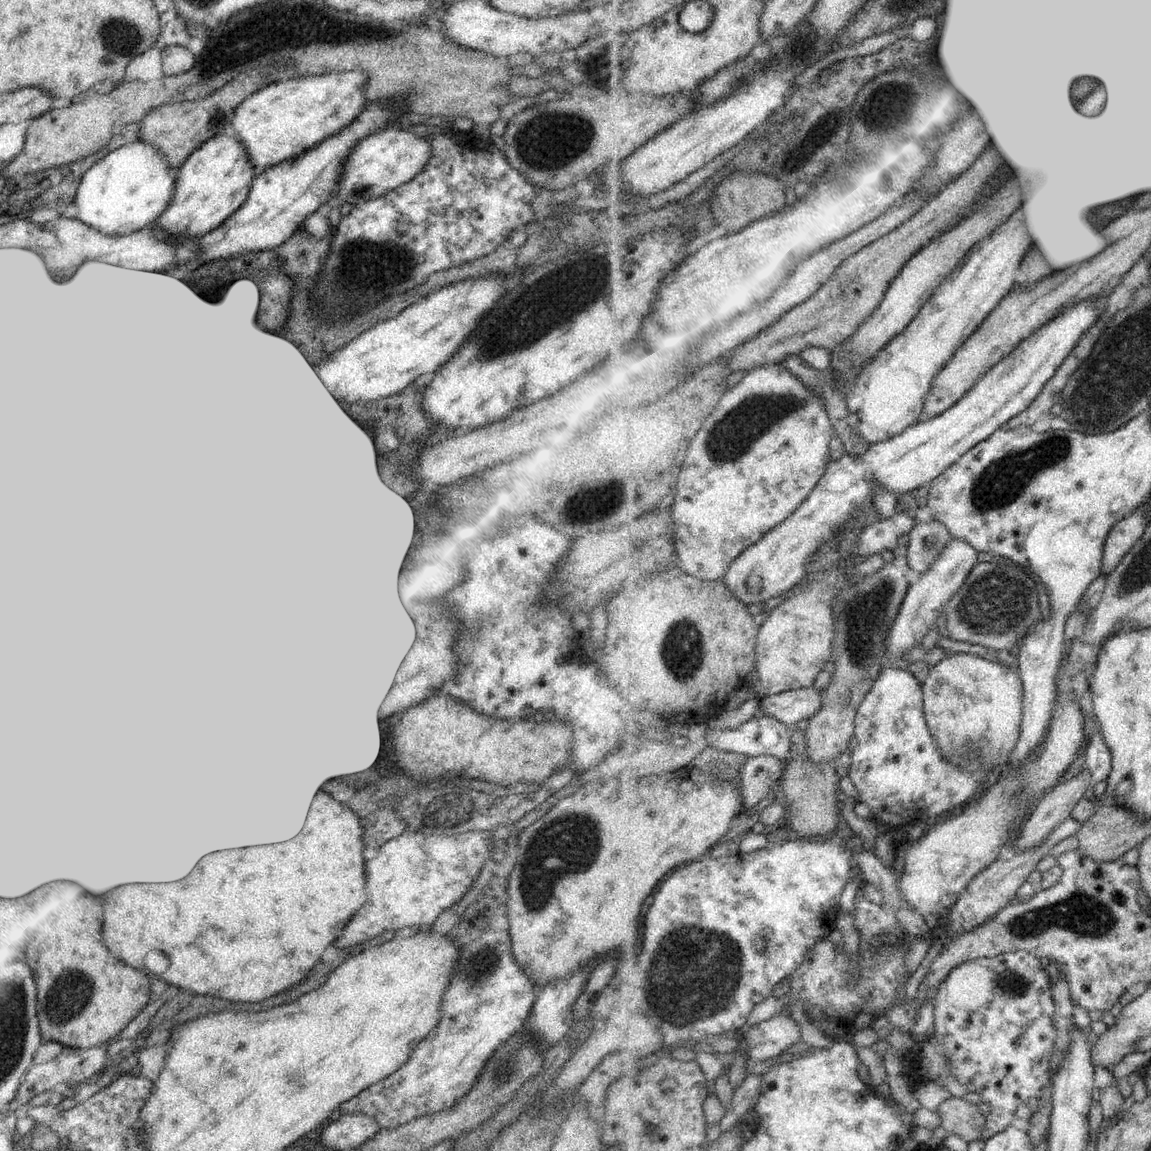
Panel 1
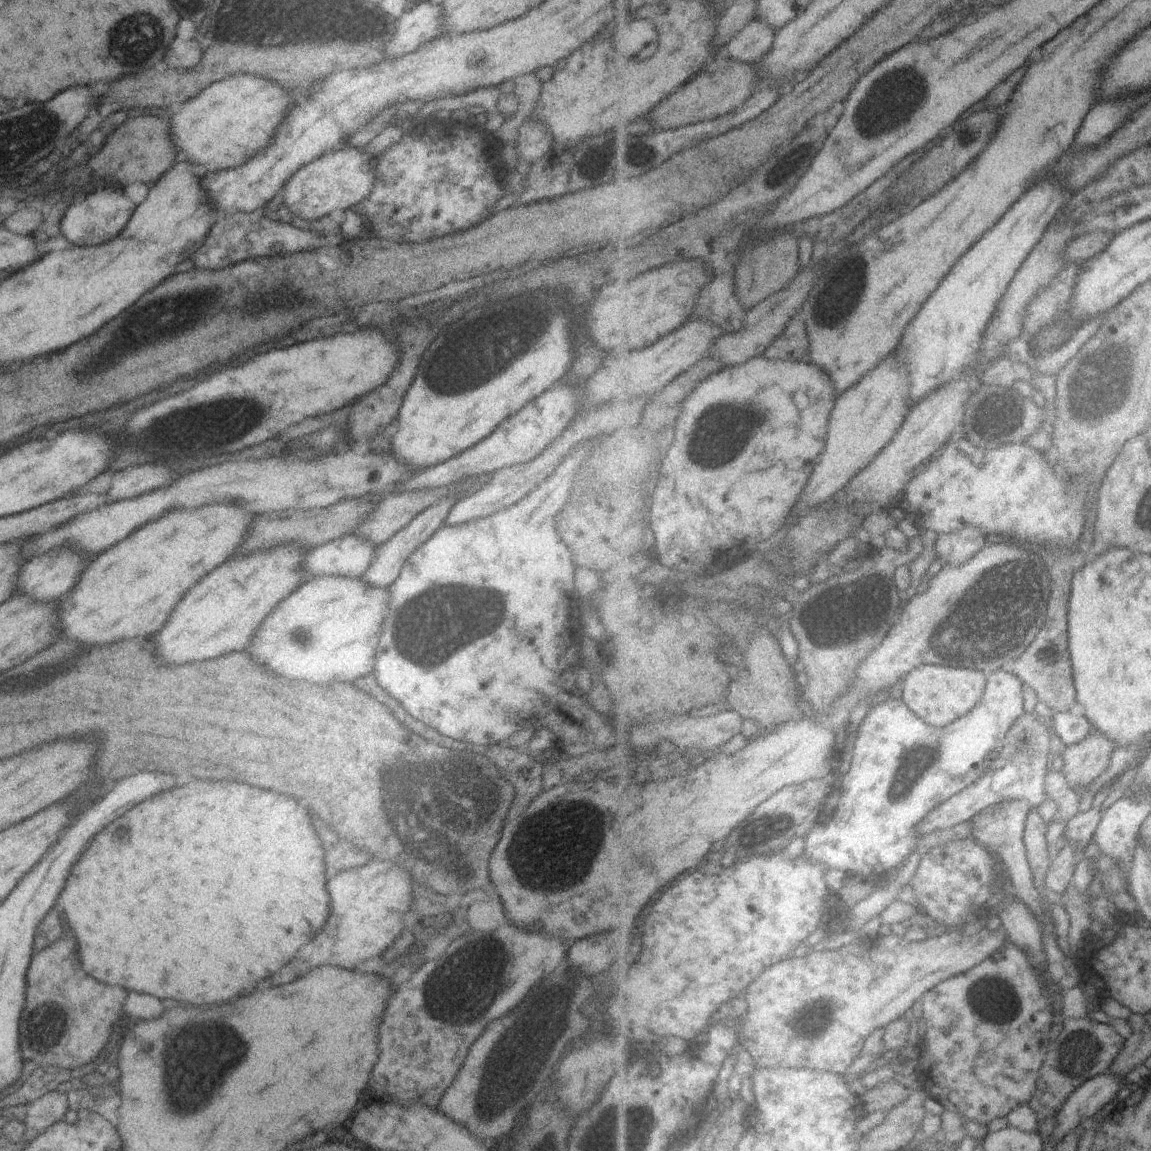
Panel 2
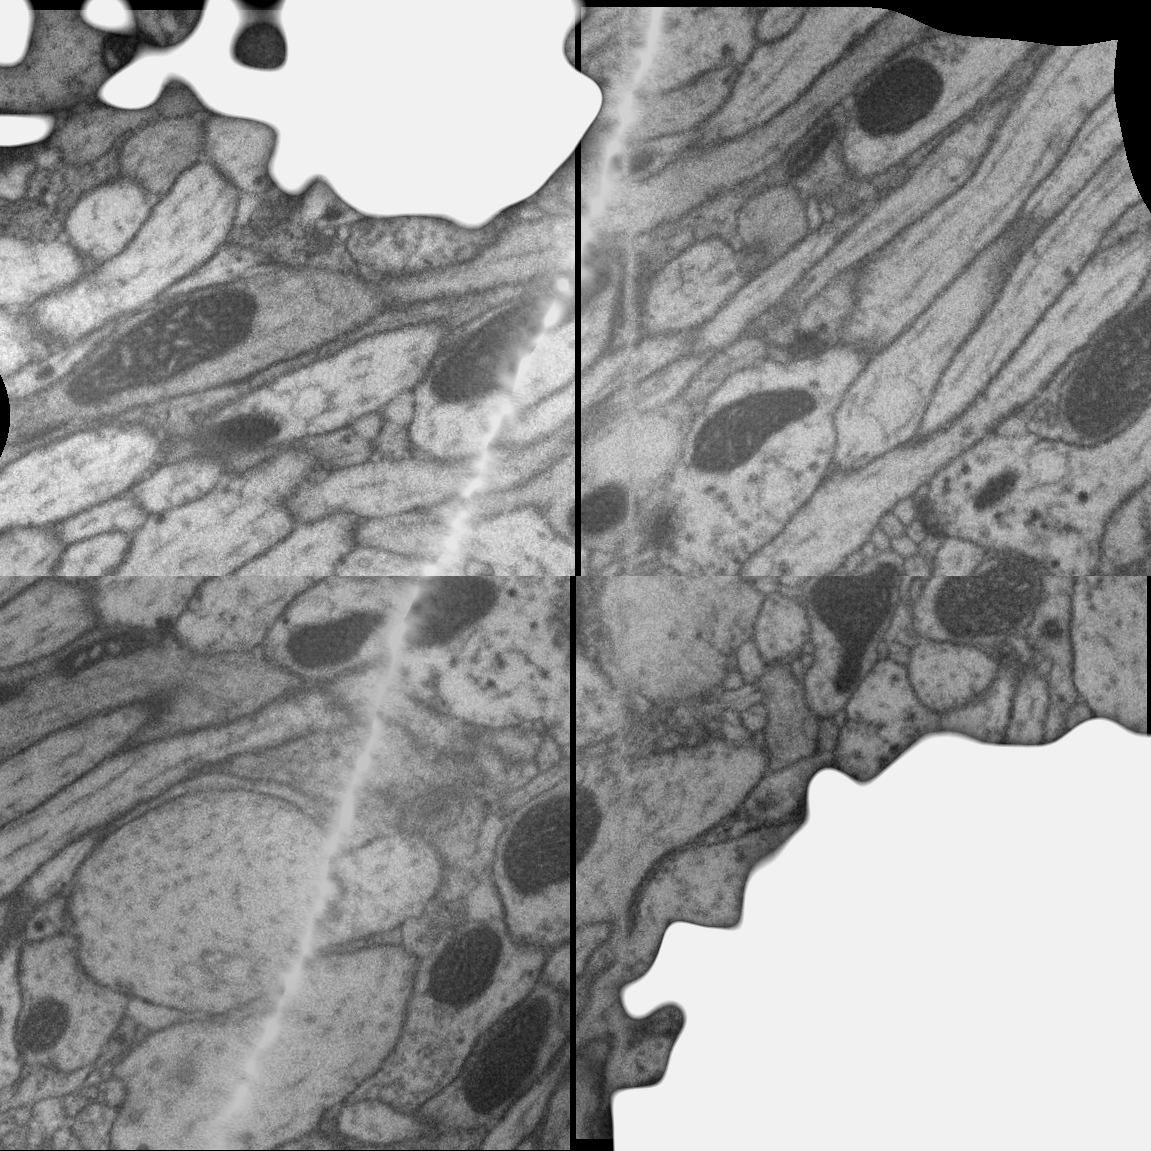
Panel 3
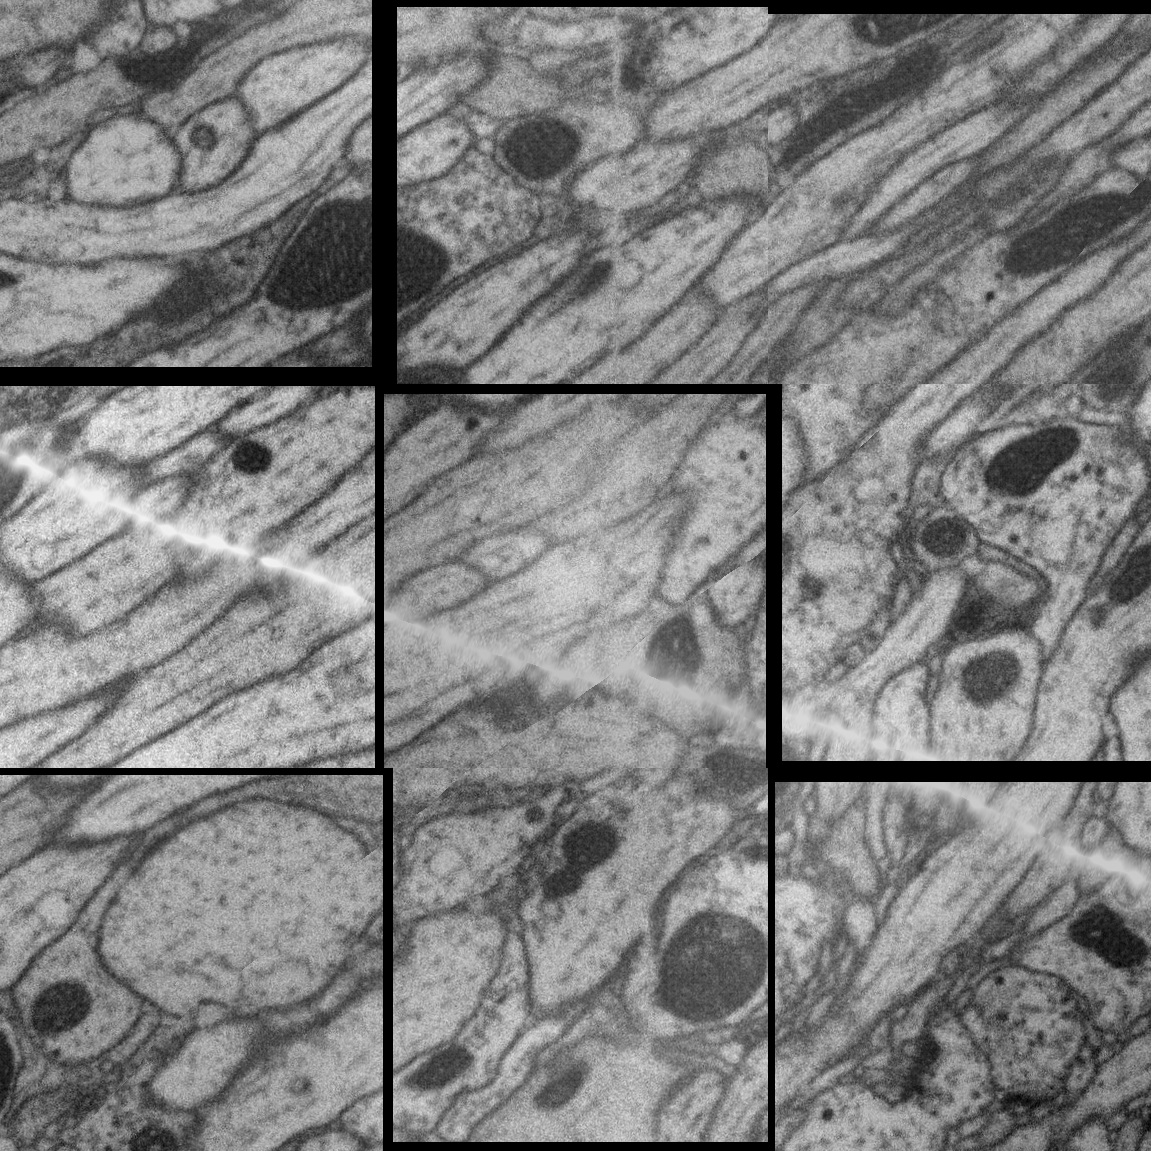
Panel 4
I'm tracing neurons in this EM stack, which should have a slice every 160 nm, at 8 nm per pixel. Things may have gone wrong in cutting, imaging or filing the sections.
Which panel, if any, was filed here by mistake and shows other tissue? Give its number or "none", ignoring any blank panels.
none

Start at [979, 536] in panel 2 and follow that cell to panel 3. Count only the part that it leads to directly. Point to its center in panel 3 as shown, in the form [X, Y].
[957, 560]

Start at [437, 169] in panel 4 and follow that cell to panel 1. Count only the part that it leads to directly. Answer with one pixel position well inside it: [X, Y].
[386, 159]

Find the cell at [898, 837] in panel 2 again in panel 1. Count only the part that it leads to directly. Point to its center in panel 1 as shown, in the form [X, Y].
[901, 774]

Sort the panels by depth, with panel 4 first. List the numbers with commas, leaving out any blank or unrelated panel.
4, 1, 3, 2

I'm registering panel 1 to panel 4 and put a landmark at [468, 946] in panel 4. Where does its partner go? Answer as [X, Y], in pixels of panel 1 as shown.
[449, 954]

